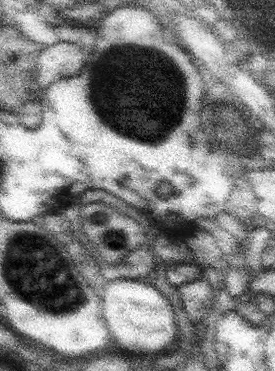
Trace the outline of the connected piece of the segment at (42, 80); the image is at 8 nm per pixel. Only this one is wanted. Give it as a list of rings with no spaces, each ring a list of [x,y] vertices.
[[[59,42],[55,46],[43,48],[37,58],[37,84],[41,88],[47,88],[51,82],[57,82],[59,78],[73,76],[85,66],[85,56],[81,46],[75,46],[71,42]]]

